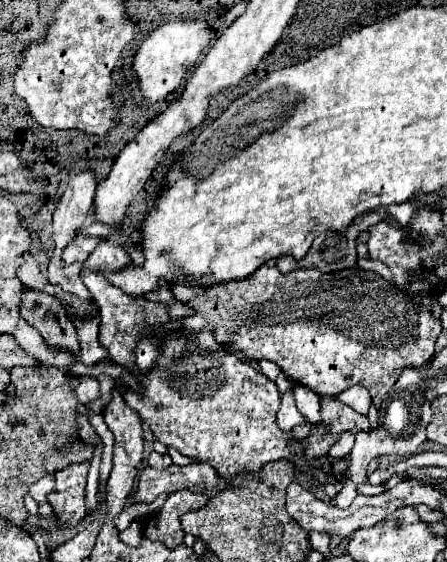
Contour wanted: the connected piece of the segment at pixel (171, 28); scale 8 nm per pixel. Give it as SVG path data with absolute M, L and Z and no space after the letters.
M169 21L159 25L139 47L131 67L135 83L145 101L147 103L163 101L169 93L177 91L189 77L193 65L197 63L201 51L209 45L209 41L211 41L211 29L205 21Z

